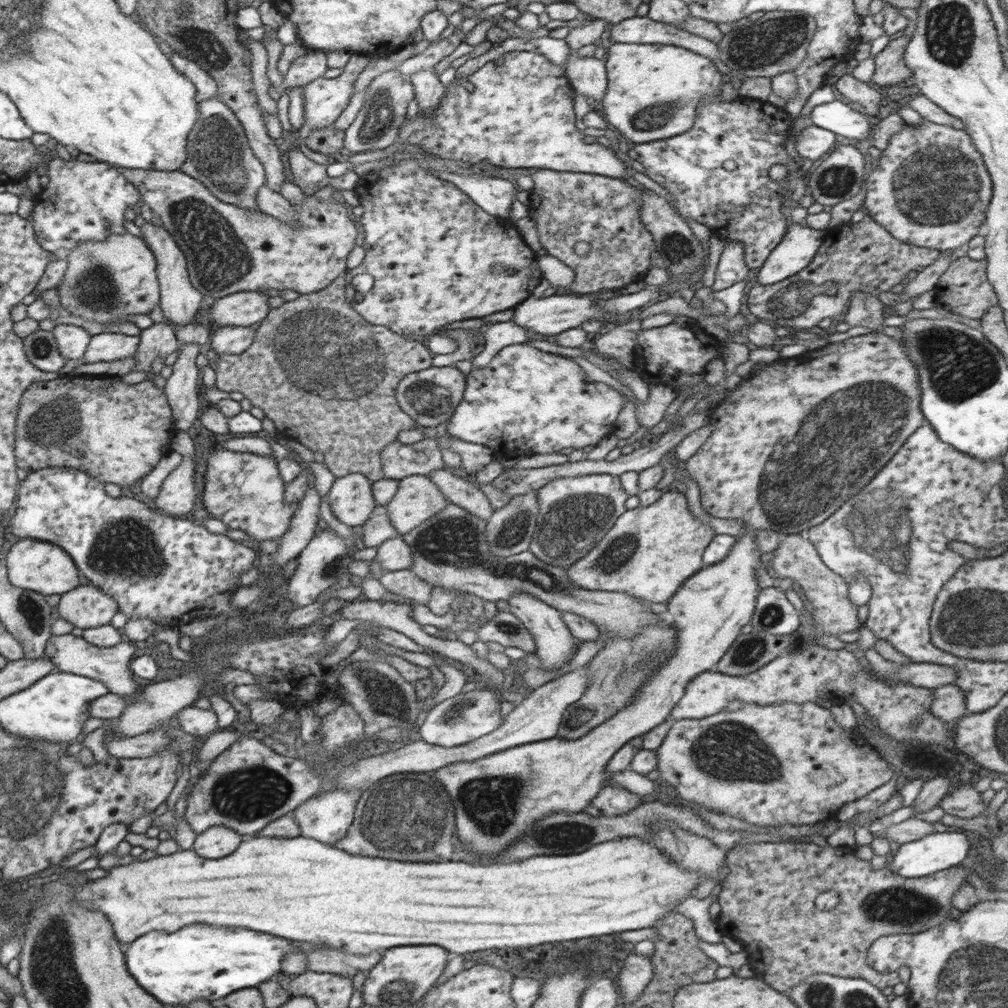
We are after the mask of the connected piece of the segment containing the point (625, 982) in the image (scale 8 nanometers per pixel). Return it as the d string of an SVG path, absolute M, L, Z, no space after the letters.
M632 952L626 956L621 965L621 972L619 973L620 992L624 998L624 1004L631 1004L638 1000L642 991L652 978L654 974L654 967L652 967L651 958L638 955Z

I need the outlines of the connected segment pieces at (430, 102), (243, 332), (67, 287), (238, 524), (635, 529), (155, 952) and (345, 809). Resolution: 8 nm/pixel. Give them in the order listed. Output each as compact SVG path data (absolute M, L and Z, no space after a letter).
M435 67L428 70L419 70L409 78L413 84L413 91L418 101L419 110L429 112L429 110L437 108L441 98L445 94L446 87L440 81Z
M223 326L210 336L207 348L216 354L239 355L256 340L256 330L245 326Z
M113 234L106 241L86 241L69 254L69 266L60 288L60 306L69 314L105 324L128 314L149 314L160 305L157 259L138 236Z
M222 448L207 460L205 485L204 515L222 521L228 529L244 531L259 542L284 537L299 508L298 504L284 500L286 484L272 456Z
M680 486L663 494L650 506L638 506L627 510L586 556L580 557L566 568L566 574L572 583L586 590L625 592L628 596L635 596L645 602L668 602L680 585L703 567L704 549L714 536L717 536L714 529L706 523L700 523L689 511L687 498Z
M186 926L178 932L164 934L164 932L150 932L142 936L134 946L126 952L126 962L130 962L130 970L134 970L134 978L154 994L167 1006L188 1005L196 999L205 999L208 1002L223 1000L228 994L264 984L281 972L282 959L291 952L305 952L305 946L294 941L272 936L244 928L210 928L210 926Z
M349 788L326 792L322 795L310 796L298 808L295 808L292 818L299 824L303 837L313 838L324 844L334 845L342 840L348 832L349 826L354 822L356 803L364 796L364 788Z

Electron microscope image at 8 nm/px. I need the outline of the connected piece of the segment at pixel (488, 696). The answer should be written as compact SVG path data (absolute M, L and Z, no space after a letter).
M474 689L469 693L460 692L427 710L417 733L428 744L452 748L468 744L494 732L501 724L504 724L504 721L504 717L500 715L500 702L494 689Z

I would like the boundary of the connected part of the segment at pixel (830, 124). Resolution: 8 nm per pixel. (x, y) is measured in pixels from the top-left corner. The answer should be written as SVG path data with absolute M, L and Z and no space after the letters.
M834 100L812 108L811 124L846 138L864 140L870 134L870 118L866 113L853 110L842 101Z

